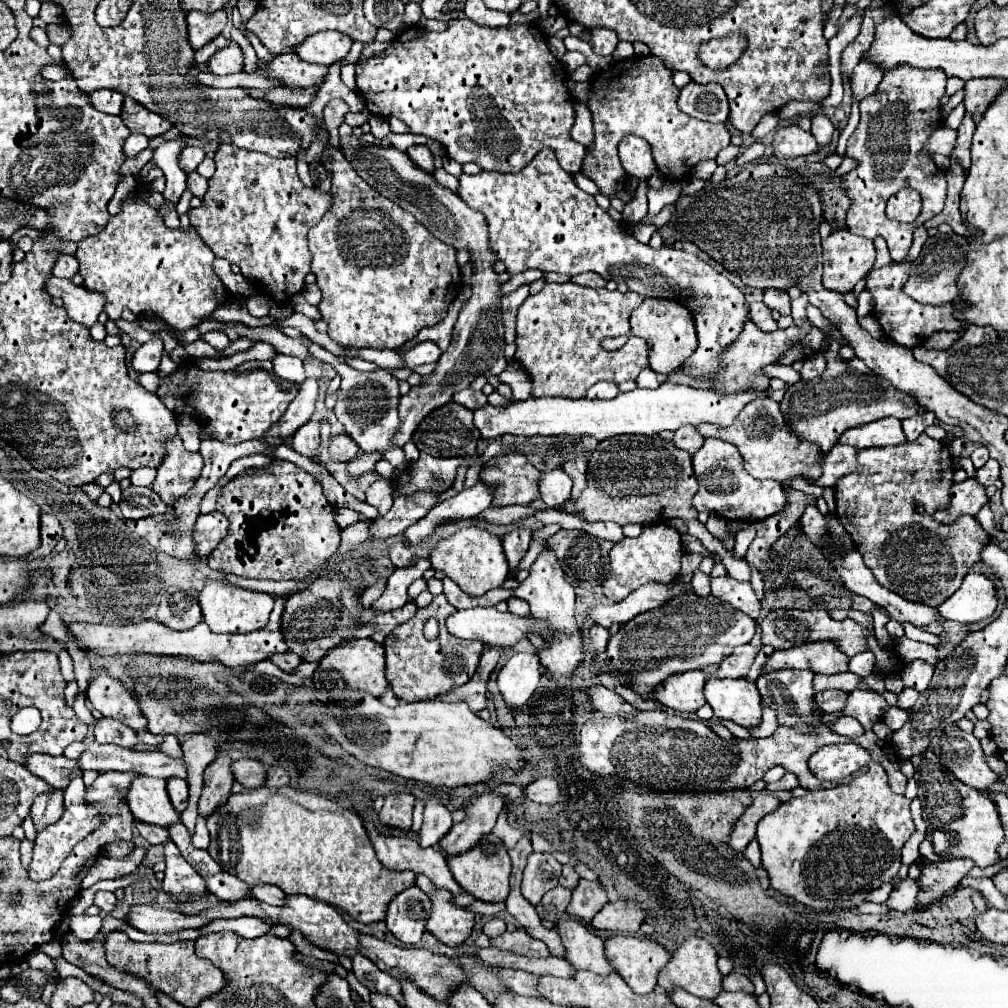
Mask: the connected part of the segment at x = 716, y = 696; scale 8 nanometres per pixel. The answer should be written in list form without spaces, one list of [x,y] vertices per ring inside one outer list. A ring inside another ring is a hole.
[[[708,679],[704,685],[704,697],[714,709],[716,717],[732,719],[742,727],[752,727],[760,723],[762,699],[756,685],[746,679]]]

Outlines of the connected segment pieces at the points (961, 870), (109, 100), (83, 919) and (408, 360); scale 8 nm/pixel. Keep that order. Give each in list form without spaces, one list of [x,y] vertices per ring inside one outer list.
[[[952,859],[952,861],[924,865],[922,877],[918,879],[918,885],[922,889],[918,895],[918,907],[926,907],[936,897],[952,891],[958,885],[958,881],[968,875],[972,867],[974,863],[966,859]]]
[[[98,89],[96,93],[90,93],[90,103],[98,111],[108,115],[118,115],[122,111],[122,101],[124,101],[124,95],[112,89]]]
[[[80,915],[80,917],[70,917],[70,933],[82,941],[90,941],[96,937],[98,929],[102,925],[100,915]]]
[[[422,341],[420,345],[414,345],[404,357],[404,365],[406,367],[416,367],[422,363],[434,363],[438,361],[442,355],[442,351],[436,347],[436,343],[432,341]]]

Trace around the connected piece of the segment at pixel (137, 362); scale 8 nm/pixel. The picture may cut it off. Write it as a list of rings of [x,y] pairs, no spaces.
[[[156,331],[154,339],[144,343],[144,345],[140,345],[140,349],[134,353],[132,365],[134,365],[136,371],[146,373],[146,371],[156,371],[158,369],[160,357],[162,357],[162,351],[164,351],[162,349],[164,343],[162,343],[162,335],[160,333],[161,331]]]

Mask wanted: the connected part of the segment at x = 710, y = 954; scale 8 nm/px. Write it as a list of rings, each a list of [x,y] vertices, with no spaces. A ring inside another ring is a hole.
[[[688,937],[684,939],[684,943],[670,955],[668,965],[664,965],[664,969],[660,969],[660,977],[658,977],[658,987],[662,987],[664,991],[670,991],[672,987],[682,987],[688,993],[696,995],[696,997],[704,997],[704,999],[712,999],[722,991],[722,975],[716,967],[716,951],[714,947],[700,937]]]

